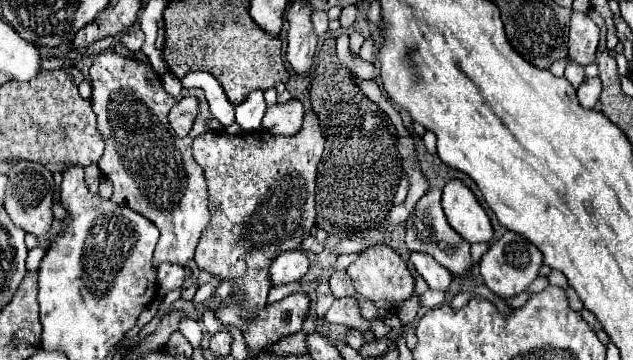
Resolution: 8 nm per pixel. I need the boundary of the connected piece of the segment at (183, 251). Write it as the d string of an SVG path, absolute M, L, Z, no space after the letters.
M103 51L93 59L89 79L97 129L105 139L105 153L99 165L103 175L113 183L111 199L145 215L159 229L161 237L153 255L155 267L165 261L185 267L193 259L197 241L211 221L203 169L191 155L193 139L207 131L207 119L211 117L203 91L183 91L183 95L199 99L199 117L189 137L179 139L167 121L167 113L177 99L165 93L159 75L149 63L121 57L115 51Z

